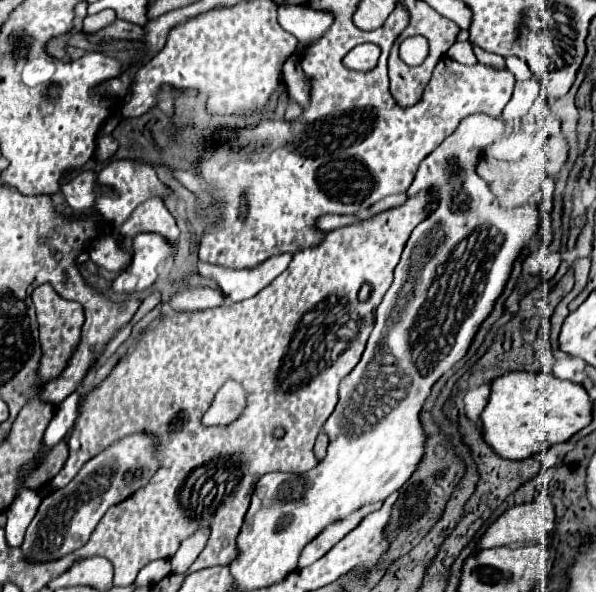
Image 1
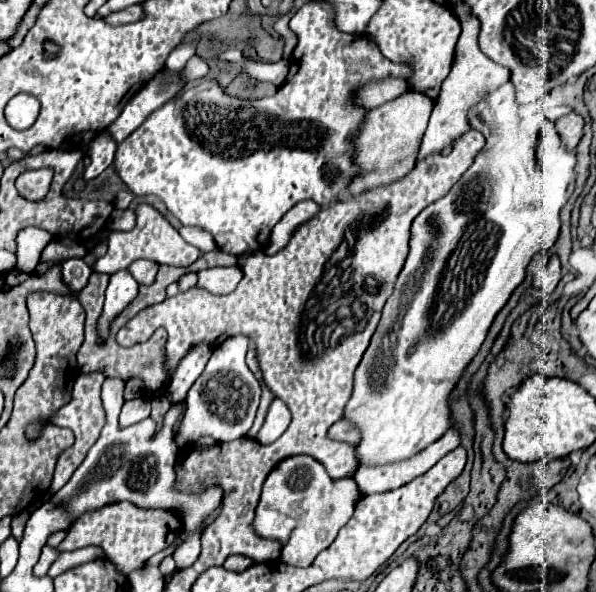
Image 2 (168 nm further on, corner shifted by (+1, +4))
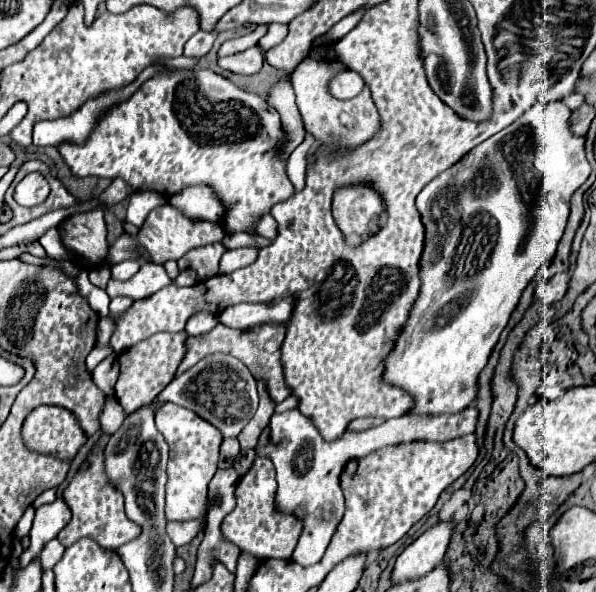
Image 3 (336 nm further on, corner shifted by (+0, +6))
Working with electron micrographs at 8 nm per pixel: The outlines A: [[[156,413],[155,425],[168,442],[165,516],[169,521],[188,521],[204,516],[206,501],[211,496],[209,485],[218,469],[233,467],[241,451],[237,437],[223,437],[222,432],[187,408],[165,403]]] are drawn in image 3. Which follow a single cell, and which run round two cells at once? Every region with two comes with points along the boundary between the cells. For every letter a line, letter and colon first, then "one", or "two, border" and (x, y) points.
A: two, border (223, 437), (216, 464), (219, 468)

